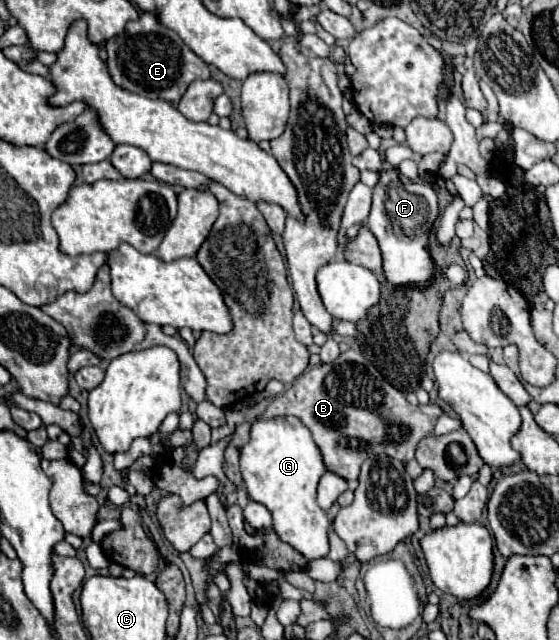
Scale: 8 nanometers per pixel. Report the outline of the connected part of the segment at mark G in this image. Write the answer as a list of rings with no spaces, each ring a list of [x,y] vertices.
[[[278,416],[274,420],[256,418],[250,426],[250,440],[240,452],[240,472],[250,498],[270,510],[280,540],[294,546],[308,560],[328,554],[326,534],[330,520],[316,504],[316,486],[326,468],[322,468],[322,454],[302,420],[296,416]]]

